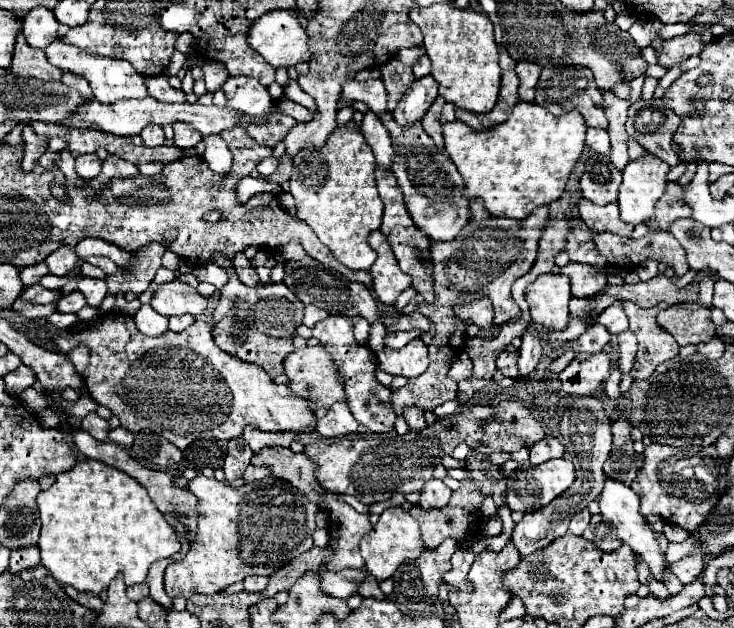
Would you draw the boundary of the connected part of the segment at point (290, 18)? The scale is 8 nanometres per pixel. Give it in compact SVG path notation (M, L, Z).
M273 10L263 14L261 18L255 20L247 38L249 38L249 44L275 68L295 66L299 62L309 62L313 58L313 52L309 48L309 34L299 24L295 10Z

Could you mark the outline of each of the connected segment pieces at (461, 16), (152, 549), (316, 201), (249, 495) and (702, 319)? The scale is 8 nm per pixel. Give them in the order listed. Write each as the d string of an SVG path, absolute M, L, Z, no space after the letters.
M433 4L429 8L415 6L409 18L423 30L423 46L431 60L431 76L439 82L439 94L445 102L469 112L491 112L499 98L501 68L497 60L497 42L493 38L493 24L485 14L473 10L449 8Z
M83 460L71 470L57 474L53 486L37 496L37 506L41 516L41 536L37 544L41 550L41 564L57 582L69 584L79 592L99 596L117 576L117 572L123 572L125 586L145 582L147 570L155 560L169 558L181 550L177 532L163 518L155 502L151 502L149 492L129 474L105 466L99 460Z
M347 122L345 126L337 126L327 142L321 148L305 146L293 158L293 172L291 172L291 194L297 206L297 218L311 226L317 238L333 252L333 256L351 270L369 270L377 258L375 250L369 246L369 234L381 226L383 218L383 202L377 194L375 184L375 156L373 150L363 140L363 134L357 130L355 122Z
M203 474L195 476L189 486L191 492L199 498L199 526L197 540L183 560L173 562L165 570L165 592L169 598L191 598L193 594L217 594L227 586L245 580L247 576L271 576L281 566L307 552L313 546L315 532L315 514L319 506L295 492L287 482L267 476L253 484L243 484L241 488L231 488L227 482L217 482L215 478L205 478Z
M673 304L657 314L659 326L673 334L679 346L699 344L715 338L715 324L711 322L711 308L701 304Z

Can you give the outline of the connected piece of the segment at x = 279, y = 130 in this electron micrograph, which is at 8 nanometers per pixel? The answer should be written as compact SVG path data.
M271 112L265 122L251 122L251 124L245 124L243 128L257 142L261 142L265 146L275 146L279 140L283 140L287 136L287 132L295 124L297 122L291 116L285 116L285 114L279 114L279 112Z

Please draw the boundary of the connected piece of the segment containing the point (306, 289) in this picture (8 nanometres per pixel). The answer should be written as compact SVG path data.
M305 256L303 260L289 260L285 262L285 280L287 288L303 302L303 304L315 304L319 308L325 308L329 314L339 316L361 316L369 322L385 320L385 316L379 312L377 300L371 296L371 290L365 284L343 280L341 274L335 274L335 270L329 270L327 266L319 264L311 256Z

